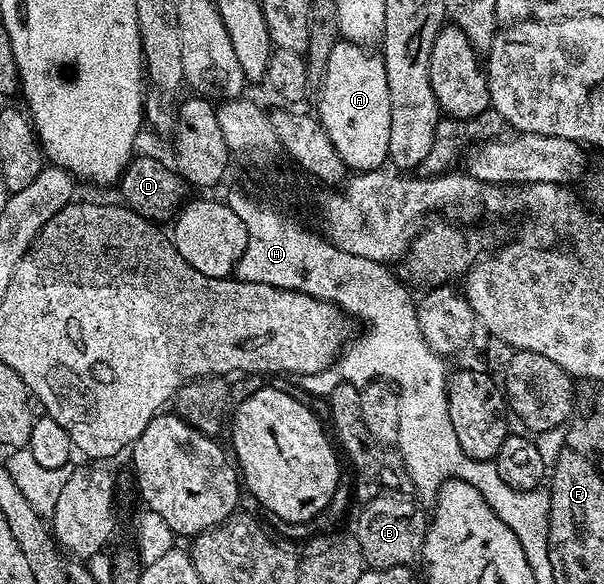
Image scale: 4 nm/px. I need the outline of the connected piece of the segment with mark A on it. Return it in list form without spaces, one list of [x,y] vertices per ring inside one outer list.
[[[340,40],[332,48],[332,56],[328,56],[328,68],[322,77],[322,84],[317,91],[318,112],[316,118],[321,122],[328,140],[336,148],[340,160],[354,172],[377,170],[387,165],[390,153],[388,152],[388,136],[392,132],[392,108],[388,96],[388,76],[382,63],[381,53],[375,52],[365,45]]]

